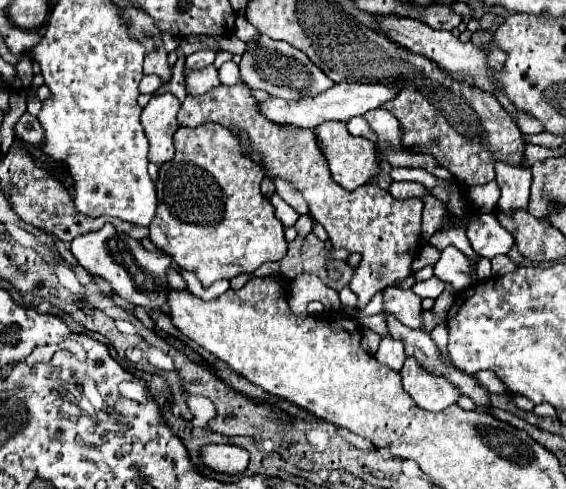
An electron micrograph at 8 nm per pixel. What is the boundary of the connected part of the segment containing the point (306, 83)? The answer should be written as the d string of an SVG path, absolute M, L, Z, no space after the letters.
M260 36L258 42L248 42L248 50L240 62L240 74L250 88L260 88L268 94L280 94L280 98L300 98L302 94L318 94L332 86L332 80L308 60L308 56L286 42Z

